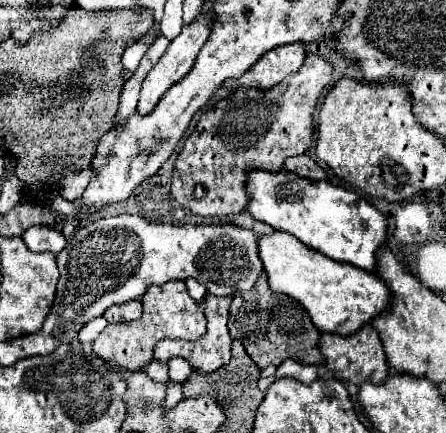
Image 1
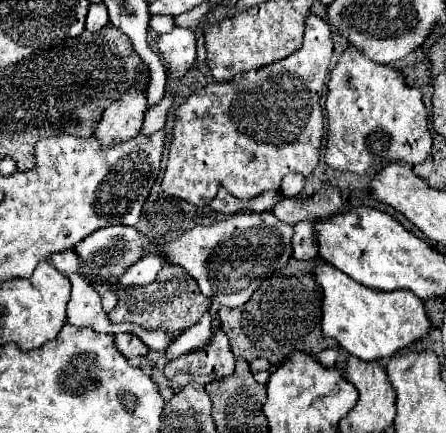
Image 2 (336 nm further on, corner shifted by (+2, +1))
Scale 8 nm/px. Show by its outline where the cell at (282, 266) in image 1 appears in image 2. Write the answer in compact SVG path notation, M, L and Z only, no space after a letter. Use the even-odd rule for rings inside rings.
M328 262L314 266L314 280L324 292L322 298L322 332L328 338L338 340L342 348L360 360L382 360L394 352L410 346L412 342L426 336L430 322L424 312L424 304L410 290L380 292L364 284L358 284Z

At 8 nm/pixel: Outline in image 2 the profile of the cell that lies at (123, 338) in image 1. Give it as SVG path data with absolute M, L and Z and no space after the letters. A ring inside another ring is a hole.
M166 264L158 272L152 284L122 290L118 298L118 306L108 316L110 316L110 322L114 324L130 322L130 324L142 326L144 330L166 330L166 332L170 330L172 336L178 336L186 328L194 326L208 308L210 308L210 300L208 296L200 294L194 278L188 272L184 272L180 266Z

